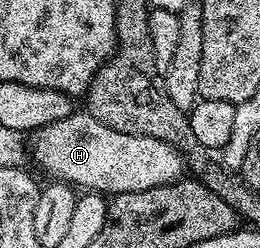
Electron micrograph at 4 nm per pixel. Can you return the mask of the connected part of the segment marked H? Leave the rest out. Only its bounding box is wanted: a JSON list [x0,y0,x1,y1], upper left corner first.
[29,111,185,195]

